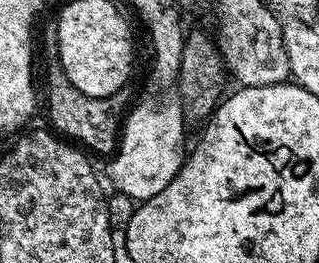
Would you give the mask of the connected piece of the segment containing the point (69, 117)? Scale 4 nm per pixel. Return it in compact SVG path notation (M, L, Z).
M50 21L46 24L43 31L40 31L40 55L44 57L44 75L46 77L46 95L44 91L44 103L48 105L48 117L51 121L51 128L65 138L84 146L89 152L96 151L98 153L111 154L116 147L120 130L122 127L122 116L125 112L124 107L132 99L132 87L125 86L116 93L104 98L88 97L87 94L82 94L80 89L76 89L74 85L67 79L67 74L64 73L63 63L60 61L59 49L59 27L57 22Z

